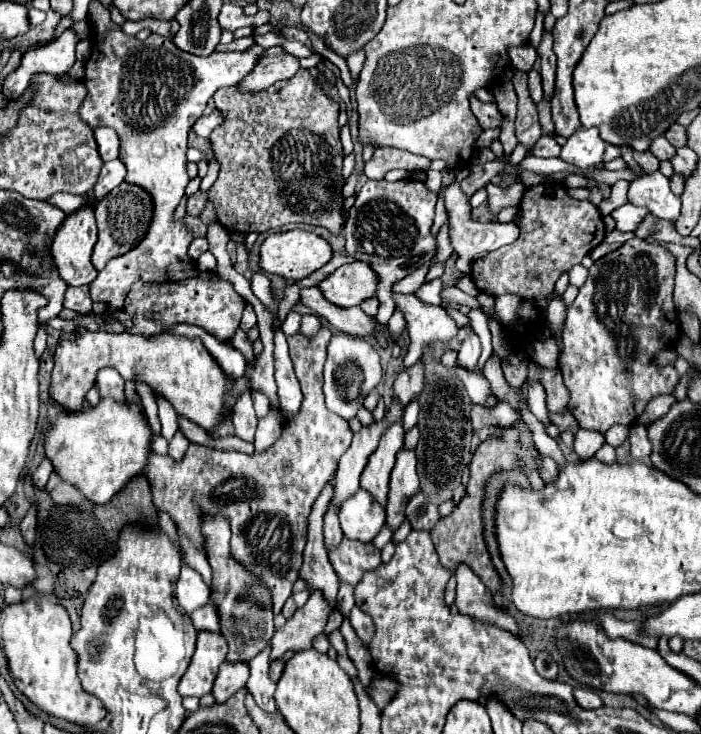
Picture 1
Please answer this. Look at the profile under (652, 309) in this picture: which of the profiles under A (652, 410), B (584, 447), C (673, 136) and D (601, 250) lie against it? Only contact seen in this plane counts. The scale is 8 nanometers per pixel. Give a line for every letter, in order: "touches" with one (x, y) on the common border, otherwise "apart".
A: touches (648, 403)
B: touches (591, 429)
C: apart
D: touches (608, 253)

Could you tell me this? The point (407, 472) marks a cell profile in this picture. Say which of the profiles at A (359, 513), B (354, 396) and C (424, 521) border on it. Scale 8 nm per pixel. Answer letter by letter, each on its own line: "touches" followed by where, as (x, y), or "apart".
A: touches (385, 515)
B: apart
C: touches (407, 503)

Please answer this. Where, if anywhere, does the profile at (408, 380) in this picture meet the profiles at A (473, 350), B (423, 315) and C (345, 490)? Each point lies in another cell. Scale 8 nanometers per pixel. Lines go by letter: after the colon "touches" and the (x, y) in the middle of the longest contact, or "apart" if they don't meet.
A: apart
B: touches (412, 364)
C: touches (400, 400)

